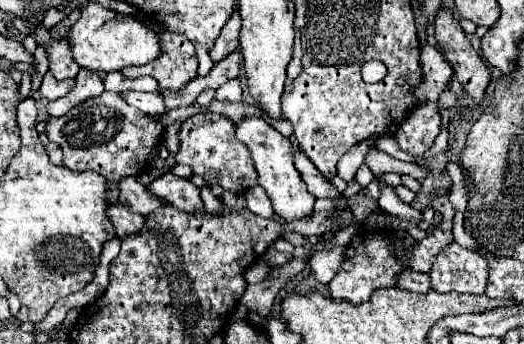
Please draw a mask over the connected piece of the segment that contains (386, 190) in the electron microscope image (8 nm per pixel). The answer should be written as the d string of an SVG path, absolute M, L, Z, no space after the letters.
M379 180L379 188L381 188L381 196L379 196L379 200L377 200L379 208L383 208L385 212L395 214L395 216L399 216L399 218L403 218L403 220L413 220L413 222L415 222L415 220L421 218L421 212L419 212L417 208L401 202L401 200L397 198L397 194L395 194L393 188L391 188L391 184Z

